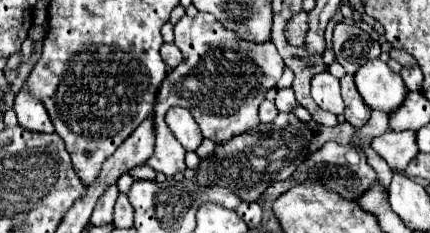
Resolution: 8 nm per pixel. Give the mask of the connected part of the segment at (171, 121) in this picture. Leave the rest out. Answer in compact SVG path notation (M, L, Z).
M172 107L166 113L166 125L174 133L174 137L182 143L186 151L196 151L198 145L202 143L202 133L196 121L192 119L188 109L182 107Z

